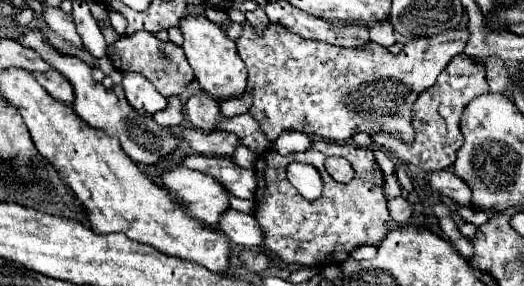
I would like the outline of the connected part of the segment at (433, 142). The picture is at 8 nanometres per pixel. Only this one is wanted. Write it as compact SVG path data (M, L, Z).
M458 54L440 72L436 84L430 86L428 90L424 90L412 106L412 116L414 116L412 124L416 128L416 140L412 144L402 144L396 136L388 136L388 134L374 134L372 140L376 146L382 146L388 152L392 152L396 158L410 162L422 170L448 168L456 158L456 150L464 142L460 128L458 128L460 116L462 116L464 108L468 106L468 102L472 102L476 96L480 96L484 92L488 92L488 84L484 78L484 66L476 64L466 54Z

